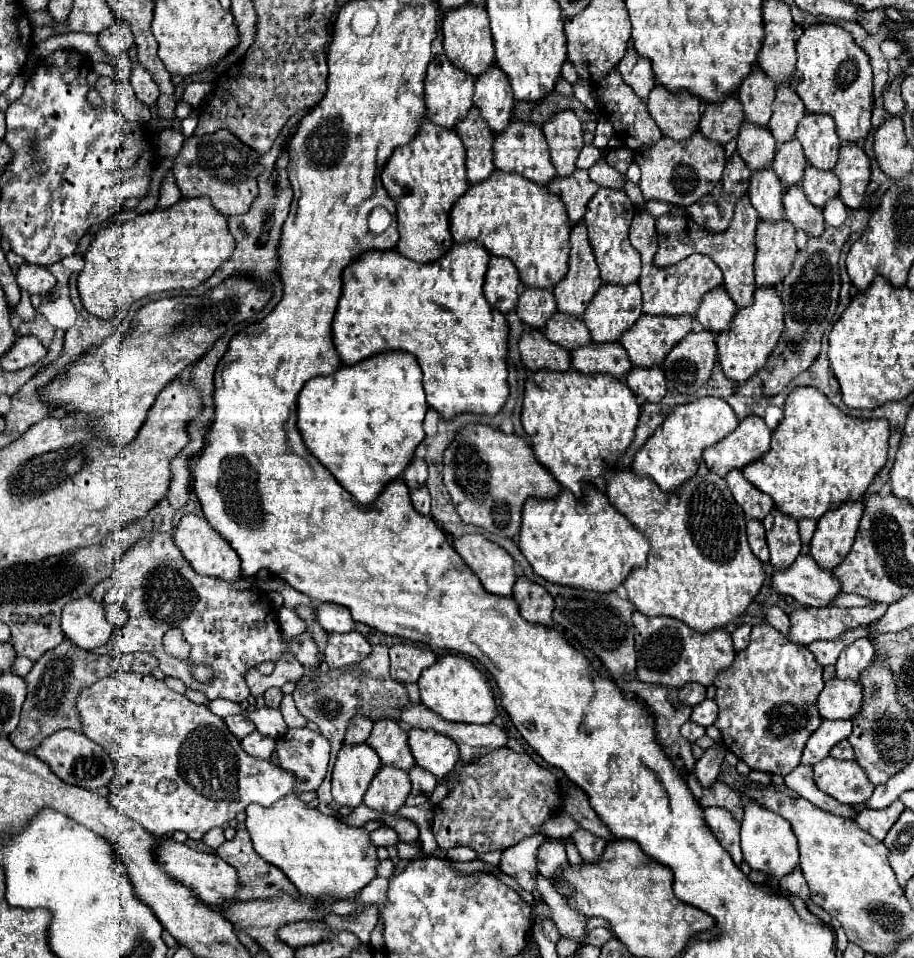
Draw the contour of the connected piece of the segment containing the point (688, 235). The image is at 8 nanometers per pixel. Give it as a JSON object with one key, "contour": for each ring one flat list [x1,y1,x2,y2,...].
{"contour":[[743,195,735,207,735,215,731,221,731,227,723,233,709,233,703,231,699,225,691,223,689,217,673,217,673,215,663,215,657,219,657,231,659,231,659,251,655,255,655,263,659,267,667,267,671,263,679,263,681,259,701,253,711,257,717,267,723,271,725,277,725,291,731,295,731,299,737,303,737,307,749,307,753,303,753,293,757,289,755,285,755,275,753,275,753,261,755,261,755,231,757,231,757,211]]}

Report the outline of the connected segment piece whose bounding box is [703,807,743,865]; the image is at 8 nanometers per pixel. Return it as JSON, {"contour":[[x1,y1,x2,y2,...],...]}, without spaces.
{"contour":[[705,807,703,819,705,819,705,825,711,829,711,833,719,839,719,843,729,851,733,861,741,865,743,855,739,845,739,823,731,819,729,811,723,811,723,807]]}

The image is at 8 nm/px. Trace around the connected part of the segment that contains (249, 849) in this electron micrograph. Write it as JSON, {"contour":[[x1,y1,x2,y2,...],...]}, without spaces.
{"contour":[[237,829,235,837,231,841,225,841,221,847,215,849,215,855,221,855,231,867,235,867,237,877,239,877,239,885,241,885,239,893,235,895,239,901,275,897,277,893,289,893,293,897,299,897,299,891,295,891,295,887,291,887,291,881,283,875,283,871,279,871,279,867,267,863,263,857,257,855,257,851,253,849,251,837,247,835,247,829]]}

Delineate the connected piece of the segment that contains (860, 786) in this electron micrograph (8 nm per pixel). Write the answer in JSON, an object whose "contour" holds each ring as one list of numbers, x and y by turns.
{"contour":[[827,757,813,767,813,781,823,793,835,797,839,803,859,805,873,793,873,783,861,771,857,761,837,761]]}

